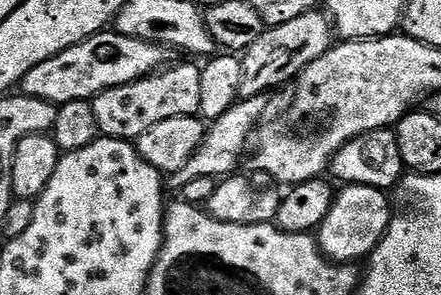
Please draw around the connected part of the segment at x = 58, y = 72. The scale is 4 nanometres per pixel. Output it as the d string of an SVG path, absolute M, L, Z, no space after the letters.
M117 32L111 35L111 38L106 38L105 33L94 34L88 40L52 56L52 60L36 64L36 68L24 76L20 84L21 93L55 104L92 100L108 88L146 78L167 65L167 47Z

